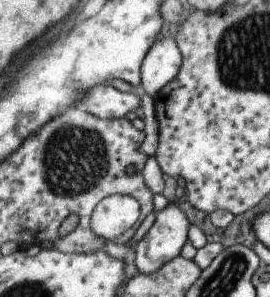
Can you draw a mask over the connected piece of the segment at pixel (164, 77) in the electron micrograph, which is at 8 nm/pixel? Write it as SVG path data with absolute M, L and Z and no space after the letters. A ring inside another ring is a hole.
M171 37L155 40L140 66L143 92L152 99L177 76L181 66L181 54Z

